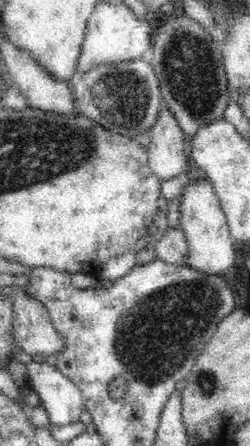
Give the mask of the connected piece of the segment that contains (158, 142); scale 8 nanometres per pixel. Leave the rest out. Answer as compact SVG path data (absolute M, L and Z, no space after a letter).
M163 104L158 114L158 120L154 122L151 130L151 142L147 146L149 156L149 166L152 172L159 180L170 180L178 176L184 170L184 152L186 152L186 142L184 142L184 133L177 125L174 115Z

